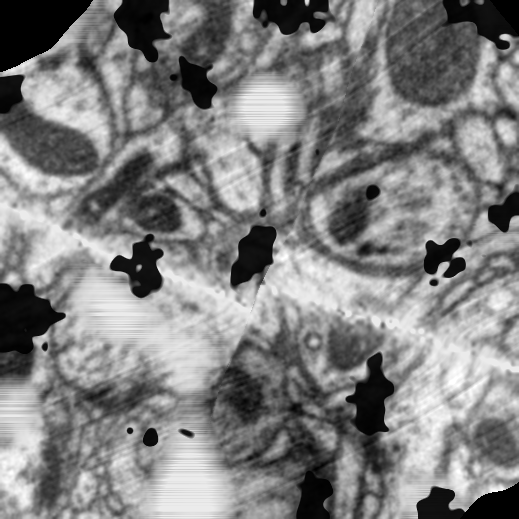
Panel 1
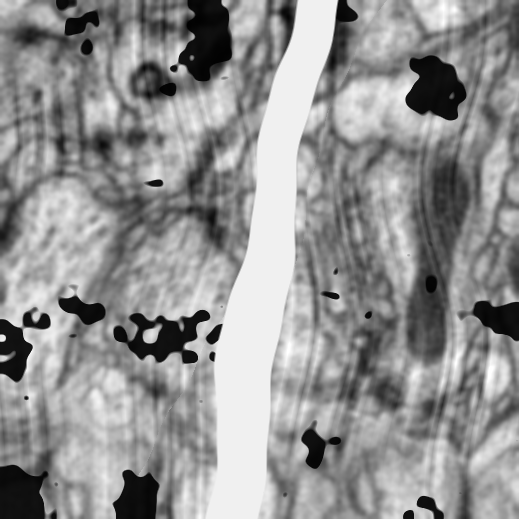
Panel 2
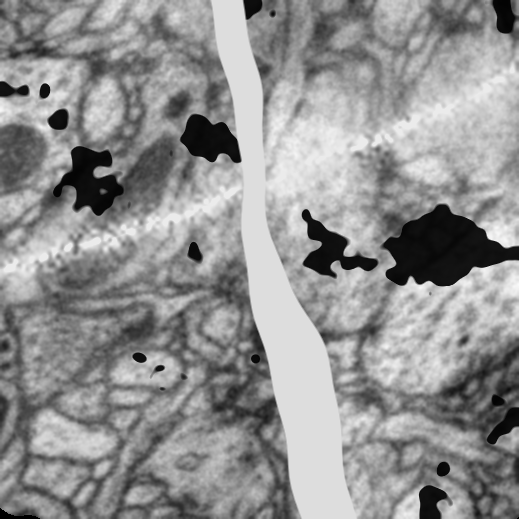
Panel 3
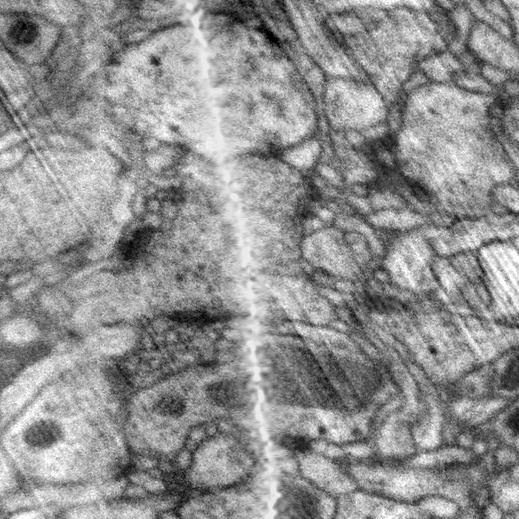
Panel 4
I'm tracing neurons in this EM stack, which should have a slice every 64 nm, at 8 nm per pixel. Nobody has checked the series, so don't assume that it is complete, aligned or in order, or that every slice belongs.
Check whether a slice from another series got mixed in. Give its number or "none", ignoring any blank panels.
1

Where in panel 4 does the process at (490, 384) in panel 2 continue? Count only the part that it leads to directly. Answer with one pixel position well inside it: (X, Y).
(220, 462)

